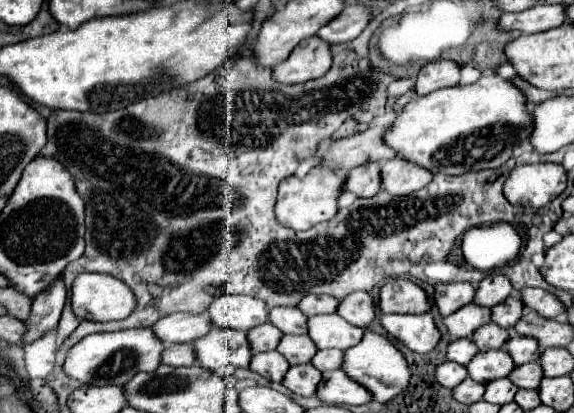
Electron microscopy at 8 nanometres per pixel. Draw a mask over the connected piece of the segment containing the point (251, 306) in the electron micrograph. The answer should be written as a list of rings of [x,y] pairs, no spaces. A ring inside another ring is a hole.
[[[219,296],[207,312],[215,326],[243,332],[249,332],[251,328],[269,320],[269,310],[265,302],[255,296]]]

